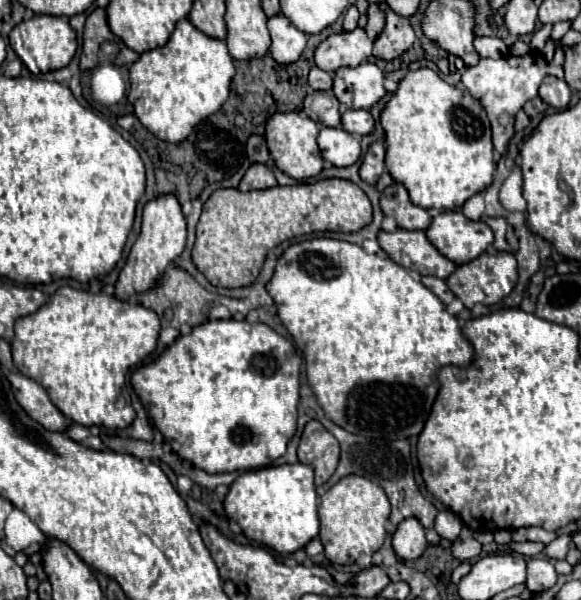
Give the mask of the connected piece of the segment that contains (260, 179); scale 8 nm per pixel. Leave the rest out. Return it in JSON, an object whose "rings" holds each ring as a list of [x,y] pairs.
{"rings":[[[252,165],[246,175],[242,177],[240,181],[240,191],[256,191],[256,189],[270,189],[270,187],[276,187],[276,177],[274,173],[266,167],[266,165]]]}

